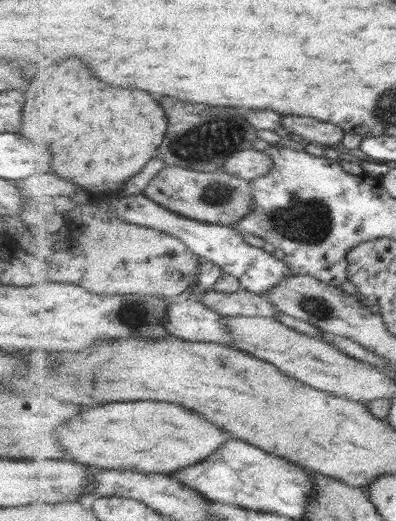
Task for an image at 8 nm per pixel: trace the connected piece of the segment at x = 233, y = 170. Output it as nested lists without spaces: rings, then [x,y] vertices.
[[[242,149],[235,155],[229,156],[223,164],[223,170],[232,176],[252,180],[270,172],[273,158],[265,151]]]

